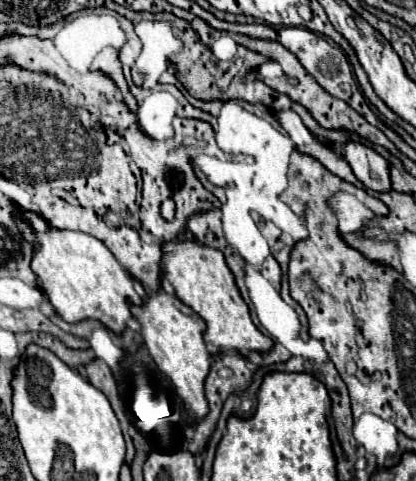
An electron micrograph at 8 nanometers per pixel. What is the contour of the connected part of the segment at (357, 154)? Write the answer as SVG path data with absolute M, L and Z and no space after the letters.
M347 141L343 145L343 157L351 165L353 173L365 187L373 191L389 191L389 163L369 145L359 141Z

